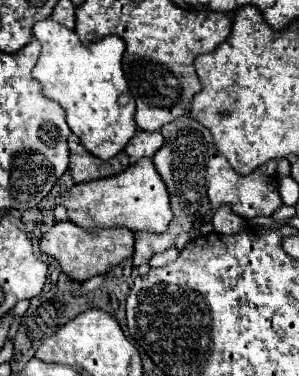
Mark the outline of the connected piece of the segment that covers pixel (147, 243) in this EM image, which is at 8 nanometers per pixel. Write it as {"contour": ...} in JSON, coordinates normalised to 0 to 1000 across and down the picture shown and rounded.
{"contour":[[[609,309],[569,330],[555,330],[535,356],[548,362],[548,388],[515,410],[508,431],[562,495],[569,553],[582,580],[555,617],[462,617],[448,612],[448,681],[441,707],[488,702],[508,676],[548,670],[582,654],[582,638],[609,617],[635,617],[649,596],[689,596],[709,585],[736,548],[769,548],[783,569],[843,585],[856,574],[910,574],[936,548],[930,516],[930,473],[923,473],[923,431],[890,431],[890,468],[843,457],[836,468],[789,463],[749,415],[736,415],[709,383],[702,351],[642,319],[635,309]]]}

